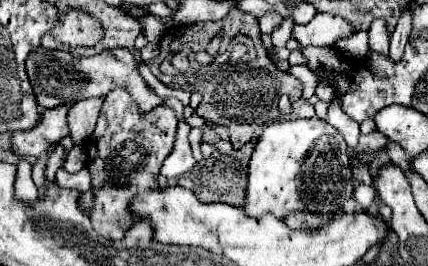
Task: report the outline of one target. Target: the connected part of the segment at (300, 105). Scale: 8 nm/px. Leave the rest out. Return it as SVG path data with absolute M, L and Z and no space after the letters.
M299 99L293 103L292 114L295 119L311 118L315 116L315 109L309 102Z

